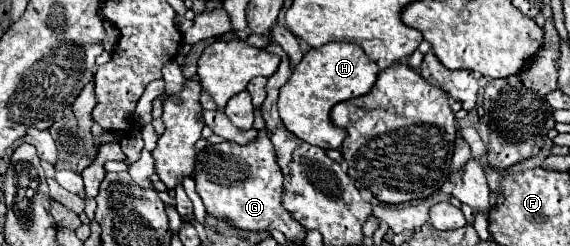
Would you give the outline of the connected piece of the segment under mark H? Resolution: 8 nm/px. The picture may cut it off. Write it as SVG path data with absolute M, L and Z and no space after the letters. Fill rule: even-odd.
M334 42L324 44L322 48L310 48L300 66L292 70L290 80L280 88L278 110L286 128L296 134L300 140L320 146L324 150L340 150L346 140L346 130L334 126L330 110L342 100L350 100L366 94L378 74L378 64L372 62L358 44L352 42Z

